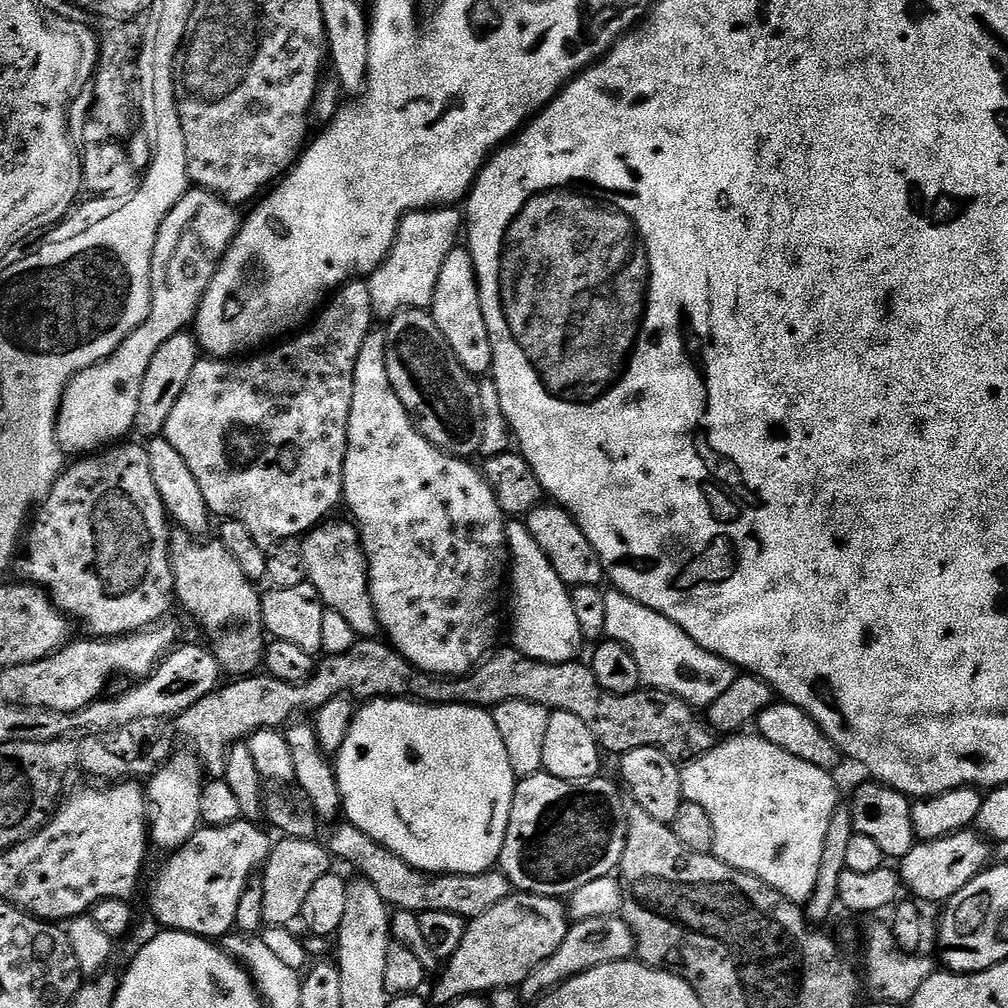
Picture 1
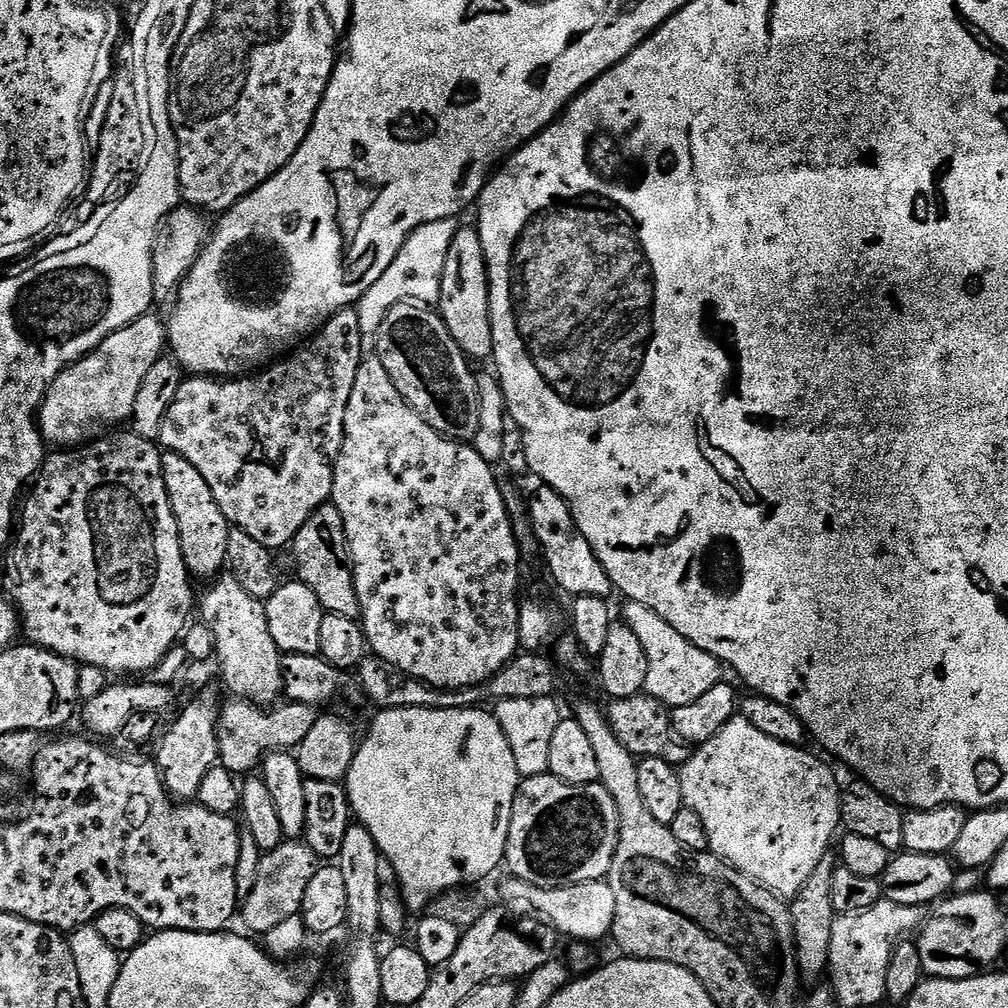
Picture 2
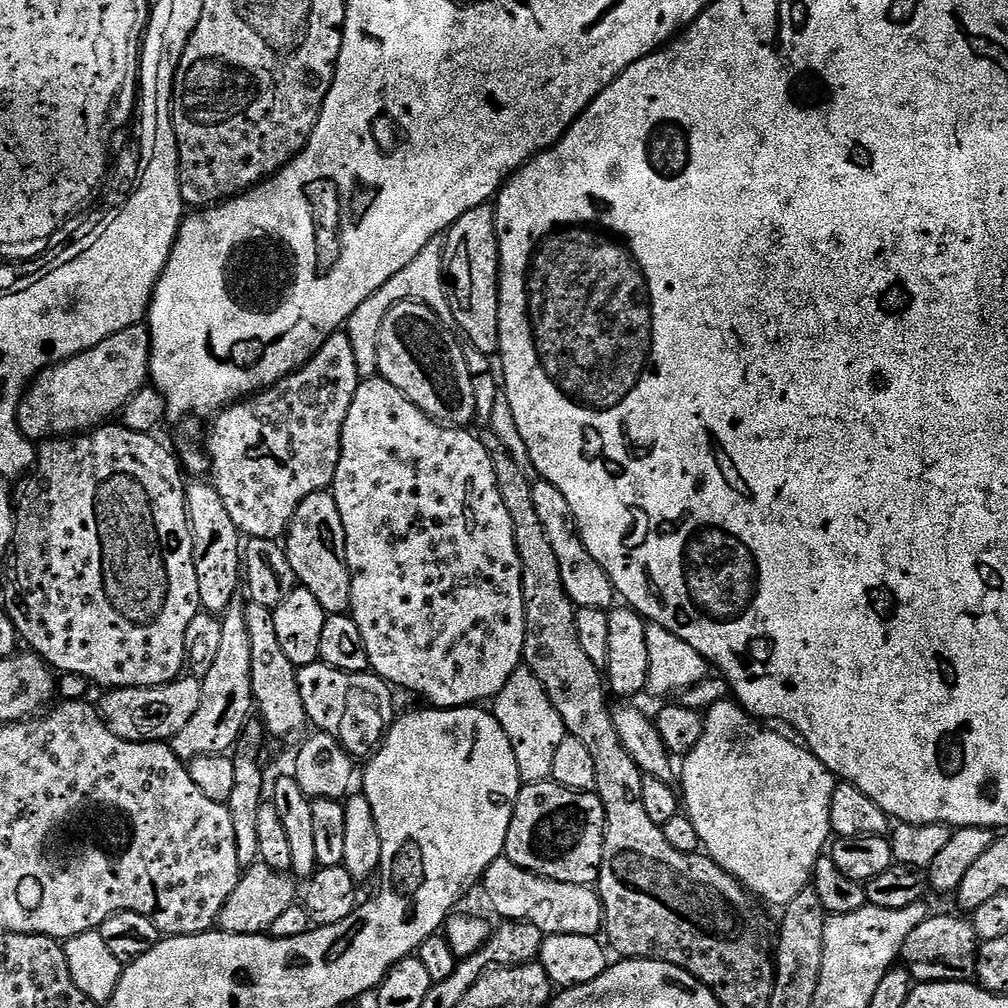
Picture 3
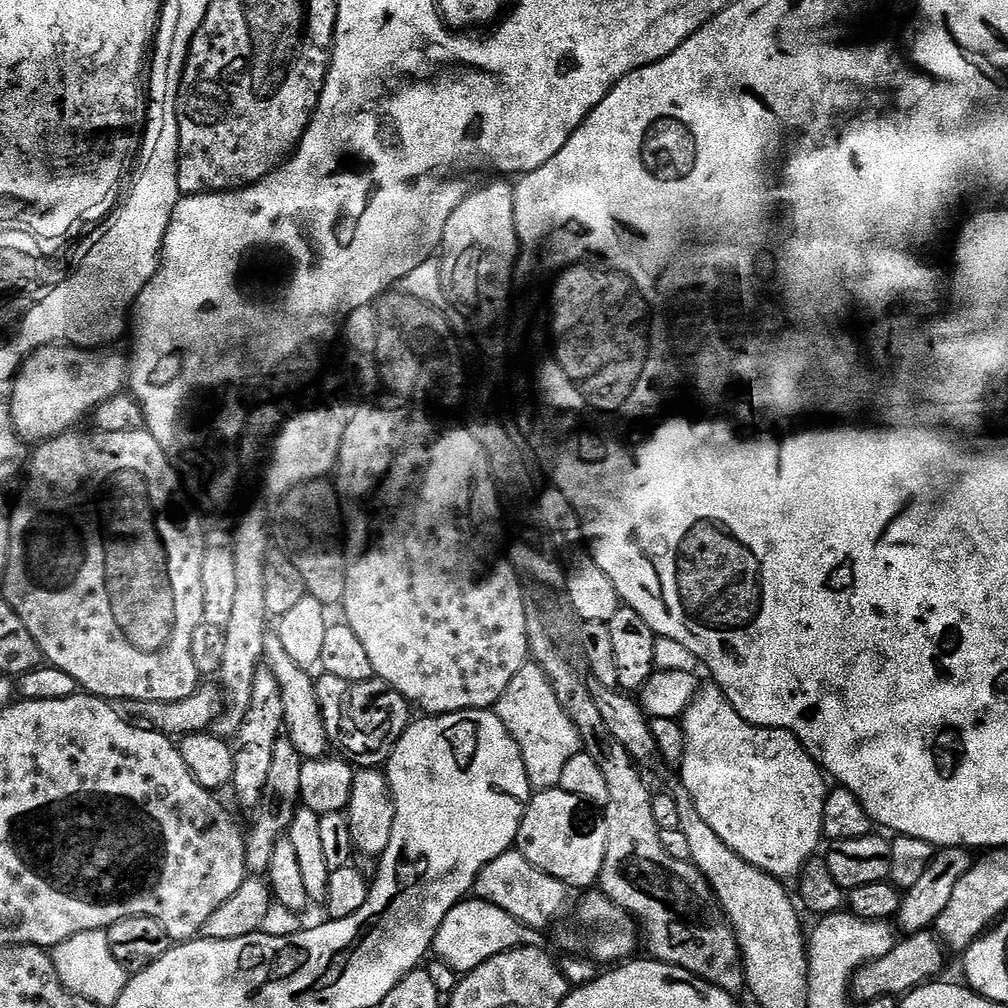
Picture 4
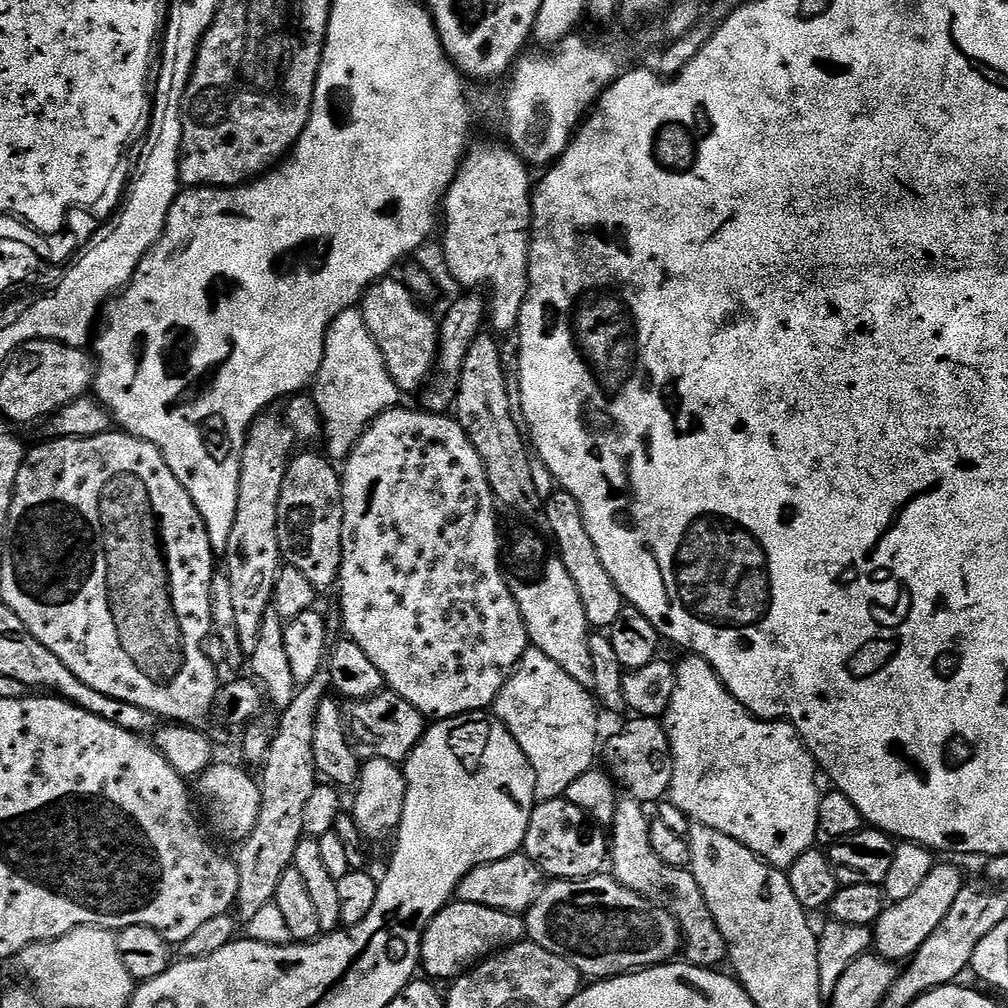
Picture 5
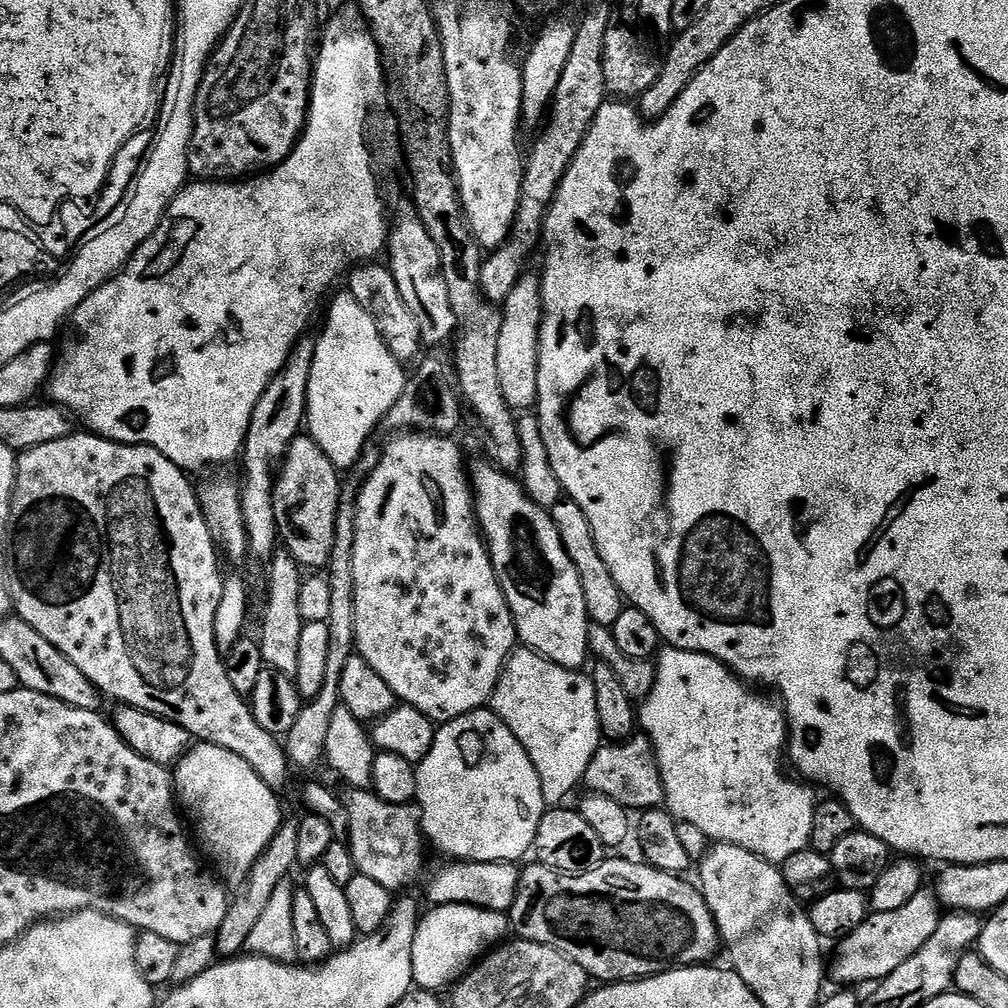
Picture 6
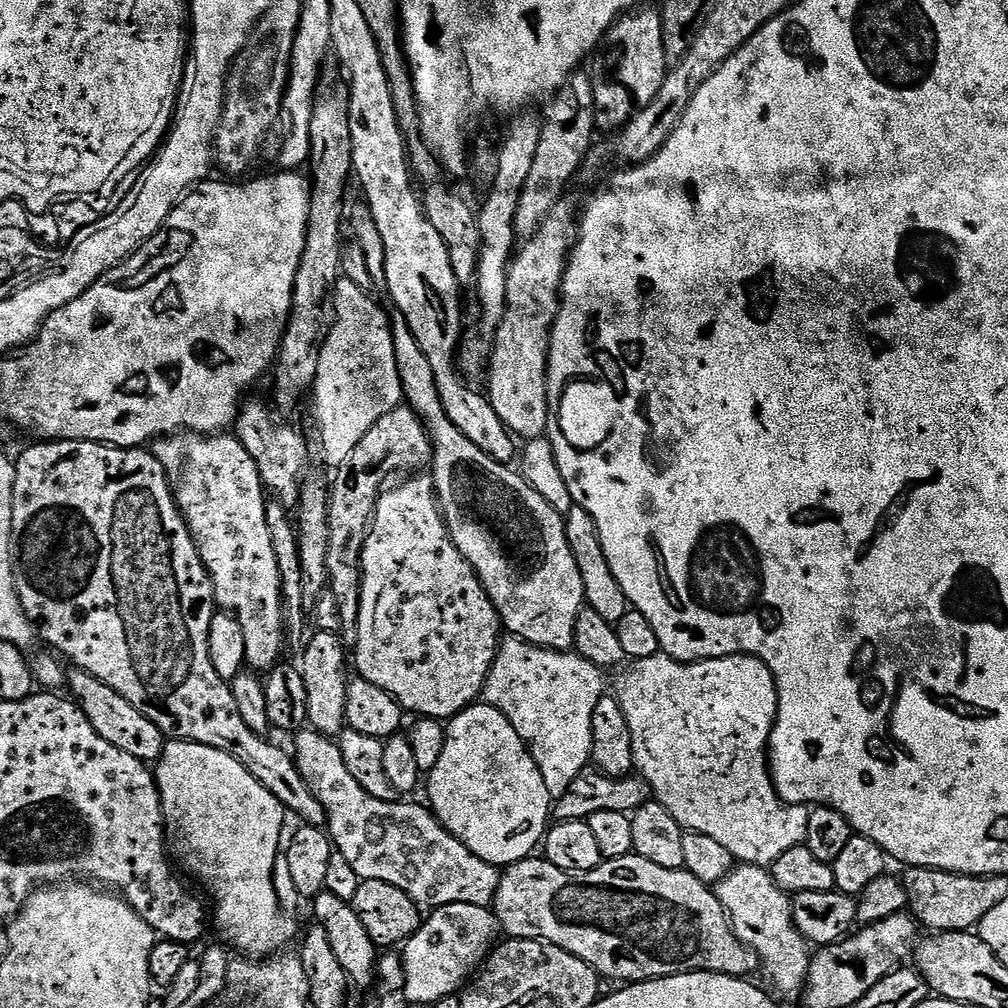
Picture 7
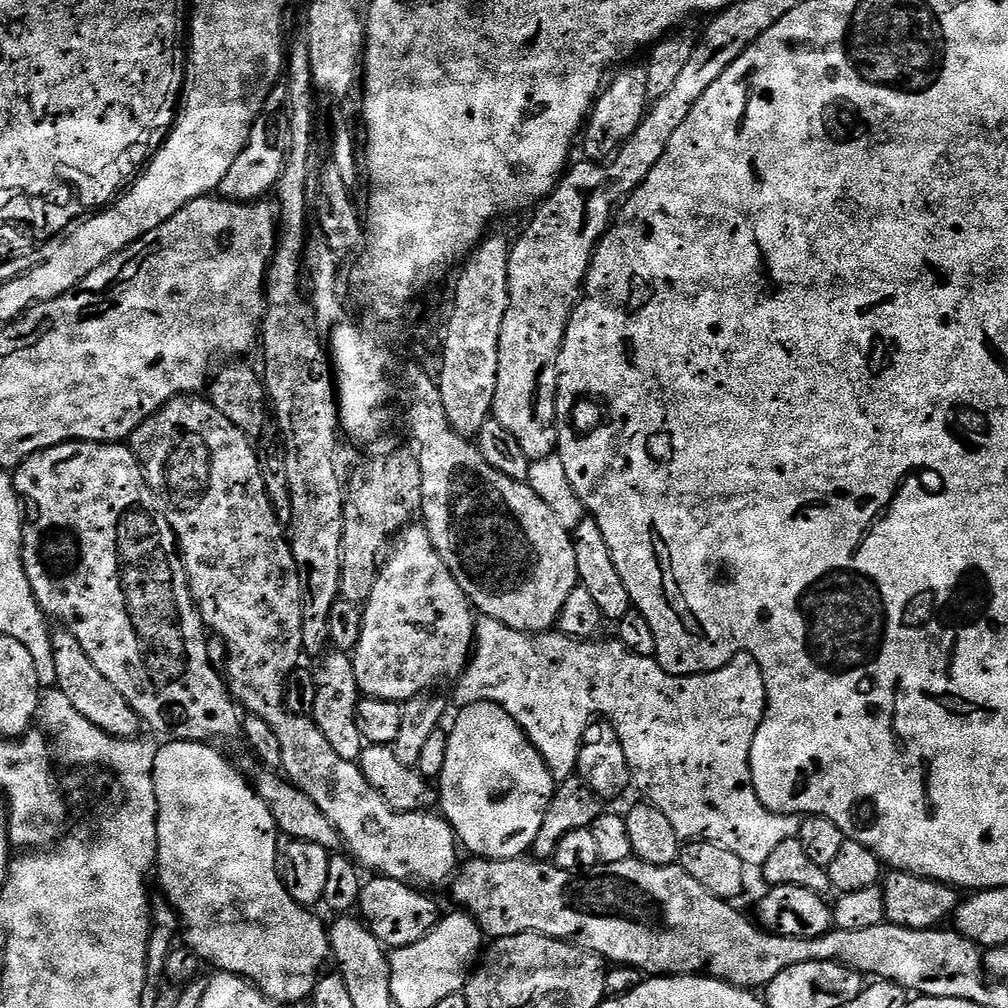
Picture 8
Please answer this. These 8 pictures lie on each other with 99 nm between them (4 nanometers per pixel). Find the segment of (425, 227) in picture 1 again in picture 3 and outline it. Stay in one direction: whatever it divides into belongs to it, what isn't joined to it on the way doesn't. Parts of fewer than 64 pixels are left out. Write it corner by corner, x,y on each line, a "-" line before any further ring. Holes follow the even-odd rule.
436,237
426,244
422,252
410,262
409,266
400,270
398,274
379,288
370,298
362,302
354,310
354,314
348,320
346,331
352,347
354,347
355,364
361,379
368,379
377,375
377,342
378,333
382,328
382,321
386,314
404,300
416,300
420,304
429,307
445,324
446,327
457,329
457,319
454,318
453,310
450,309
448,295
444,288
444,240

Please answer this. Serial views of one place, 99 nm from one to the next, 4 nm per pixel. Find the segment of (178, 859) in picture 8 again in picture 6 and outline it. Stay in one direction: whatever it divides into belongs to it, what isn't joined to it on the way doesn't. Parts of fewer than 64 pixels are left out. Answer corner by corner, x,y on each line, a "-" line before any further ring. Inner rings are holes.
203,742
193,743
192,747
189,748
189,750
185,754
185,756
183,756
180,759
179,764
175,765
175,768
174,768
174,791
175,791
175,793
178,797
179,807
181,809
183,809
183,811
186,813
186,816
187,816
186,811
188,811
188,816
189,816
190,819
192,819
193,826
196,827
196,836
197,837
195,836
195,839
198,841
198,844
199,844
198,839
200,839
200,844
201,844
202,847
204,847
205,854
208,855
209,858
212,859
214,863
216,863
216,868
217,869
215,868
215,871
218,873
219,879
221,881
223,881
223,883
225,885
228,885
228,886
233,886
232,884
237,884
237,886
243,885
245,883
245,881
247,881
247,879
248,879
248,874
252,870
252,865
255,864
257,858
259,858
259,856
261,856
264,853
264,851
266,850
266,846
270,846
270,842
274,838
274,834
277,832
277,830
281,826
282,817
280,817
280,800
279,800
278,797
276,797
276,796
279,796
279,795
277,795
277,793
270,786
266,786
266,782
262,782
262,778
258,778
258,774
250,766
250,762
245,762
243,760
243,758
238,758
238,754
230,754
230,750
222,750
222,746
214,746
213,744
205,744

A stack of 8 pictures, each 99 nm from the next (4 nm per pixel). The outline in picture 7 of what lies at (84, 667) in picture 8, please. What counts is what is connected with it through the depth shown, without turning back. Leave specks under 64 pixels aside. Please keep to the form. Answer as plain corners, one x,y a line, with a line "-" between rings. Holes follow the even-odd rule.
75,666
67,669
66,688
72,691
71,699
82,710
82,714
86,714
90,726
94,726
94,730
102,734
110,746
118,746
122,754
134,754
134,758
145,762
159,760
166,743
164,733
158,730
158,726
154,726
154,722
150,722
150,718
146,718
146,714
134,710
134,706
126,702
118,690
98,682
98,678

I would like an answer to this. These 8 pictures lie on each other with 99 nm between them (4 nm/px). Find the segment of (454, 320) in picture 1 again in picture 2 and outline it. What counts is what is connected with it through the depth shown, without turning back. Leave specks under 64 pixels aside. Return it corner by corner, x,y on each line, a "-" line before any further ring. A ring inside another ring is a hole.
461,227
453,244
450,246
449,256
446,258
444,277
441,280
441,298
438,305
439,311
450,334
458,342
465,355
473,361
489,359
494,350
492,337
492,319
488,316
490,310
490,286
488,285
488,262
484,257
483,242
480,240
479,231
475,227

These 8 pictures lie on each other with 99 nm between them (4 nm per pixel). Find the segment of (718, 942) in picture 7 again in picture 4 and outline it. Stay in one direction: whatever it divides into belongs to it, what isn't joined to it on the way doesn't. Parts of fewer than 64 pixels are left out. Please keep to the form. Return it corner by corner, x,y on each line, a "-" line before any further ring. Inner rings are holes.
588,890
583,893
580,905
568,924
568,929
560,936
560,944
576,956
589,956
604,966
616,966
627,961
636,948
638,925
632,915
622,910
609,896
599,890

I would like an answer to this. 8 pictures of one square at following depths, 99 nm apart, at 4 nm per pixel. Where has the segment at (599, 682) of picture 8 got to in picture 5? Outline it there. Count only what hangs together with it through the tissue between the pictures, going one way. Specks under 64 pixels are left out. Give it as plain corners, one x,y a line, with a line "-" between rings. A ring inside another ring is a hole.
528,647
522,654
520,661
516,663
512,677
502,686
494,705
494,715
497,720
501,720
510,730
514,742
522,746
522,754
526,754
526,762
536,775
536,798
542,800
559,800
564,797
566,790
570,790
570,782
574,778
582,778
594,766
595,758
598,756
598,740
596,744
596,712
598,704
593,693
589,689
583,688
554,658
546,658
542,650
-
691,654
675,665
673,697
662,715
672,752
672,790
670,802
686,814
689,821
718,830
746,846
765,864
787,870
803,852
816,844
818,806
822,788
816,785
818,765
800,740
794,725
781,718
760,720
726,690
710,662

